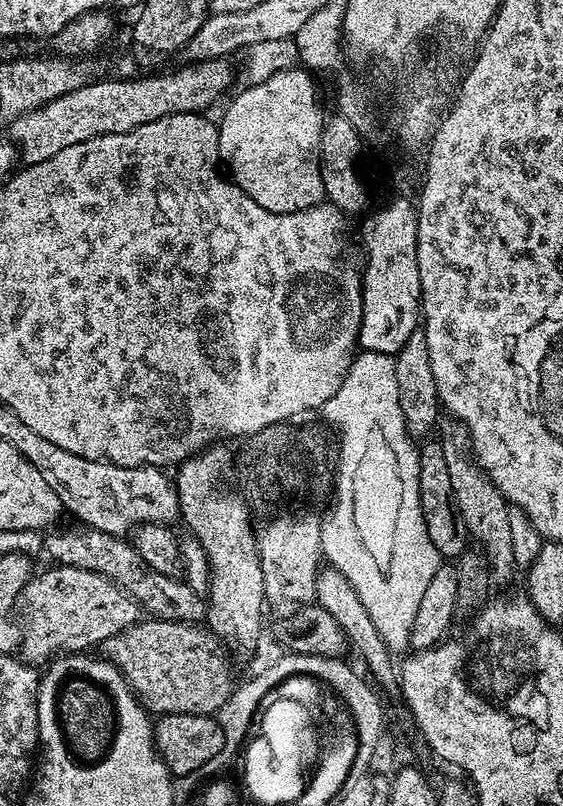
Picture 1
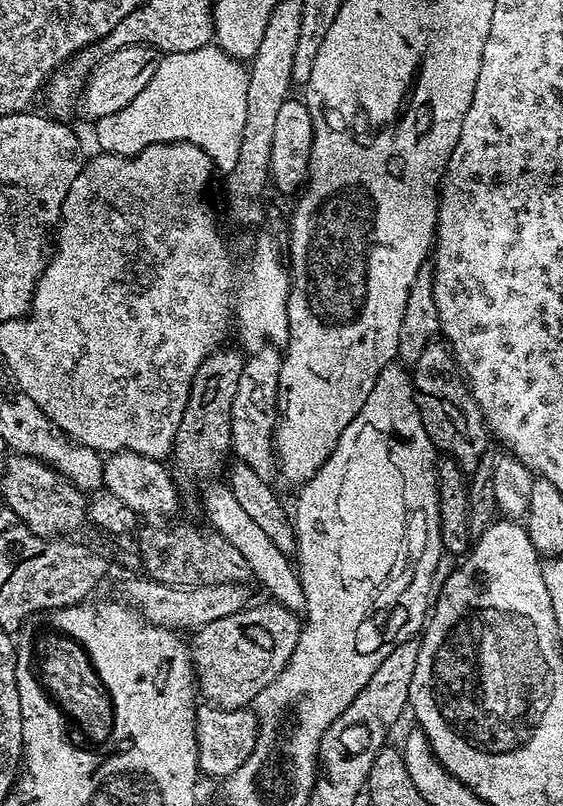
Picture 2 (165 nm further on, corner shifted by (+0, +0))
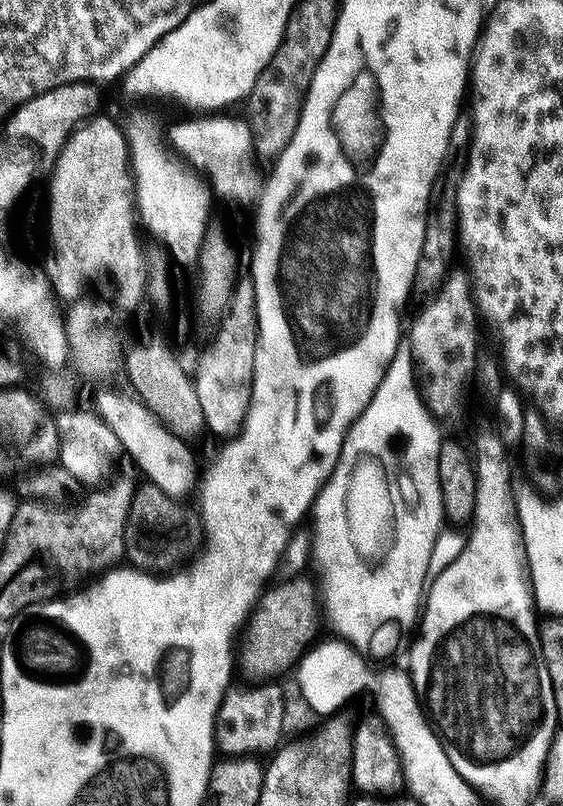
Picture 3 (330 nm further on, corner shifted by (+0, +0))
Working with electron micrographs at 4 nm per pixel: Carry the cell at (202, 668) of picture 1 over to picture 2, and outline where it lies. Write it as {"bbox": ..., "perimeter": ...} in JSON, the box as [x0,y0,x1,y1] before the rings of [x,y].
{"bbox":[190,602,302,709],"perimeter":[[[279,602],[260,604],[242,609],[238,614],[230,614],[226,618],[218,618],[218,622],[210,622],[206,626],[195,629],[191,633],[190,655],[192,670],[199,692],[205,701],[211,702],[218,708],[247,709],[253,703],[260,690],[270,685],[280,671],[290,662],[294,654],[295,644],[302,631],[302,620],[295,611],[285,608]]]}

